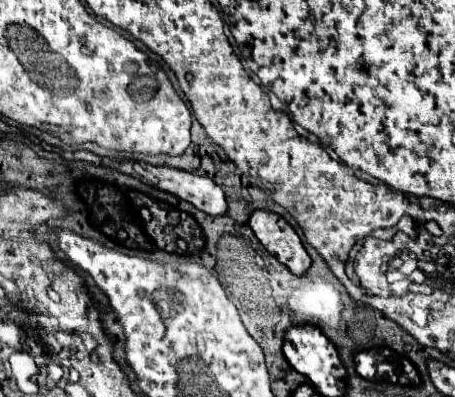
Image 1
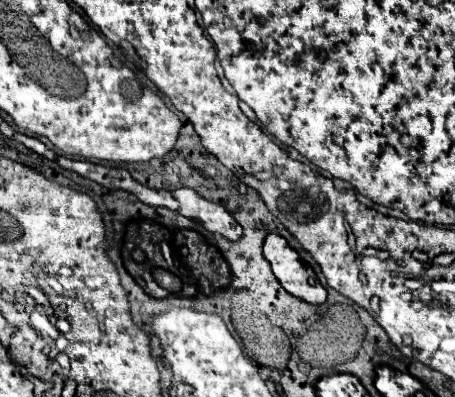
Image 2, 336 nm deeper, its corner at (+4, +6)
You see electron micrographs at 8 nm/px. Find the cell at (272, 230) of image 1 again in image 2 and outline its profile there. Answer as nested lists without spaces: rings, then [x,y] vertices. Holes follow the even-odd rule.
[[[270,232],[264,240],[264,258],[270,262],[274,276],[286,292],[310,304],[322,304],[326,300],[326,290],[318,282],[314,270],[308,264],[302,264],[298,252],[290,248],[286,238]]]

